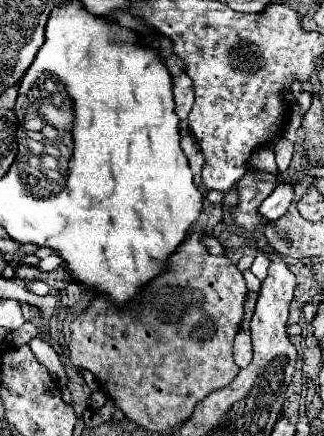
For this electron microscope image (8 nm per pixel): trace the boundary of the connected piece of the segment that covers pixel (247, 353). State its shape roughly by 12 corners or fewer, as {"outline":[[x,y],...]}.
{"outline":[[239,331],[235,363],[247,367],[253,357],[251,333]]}

